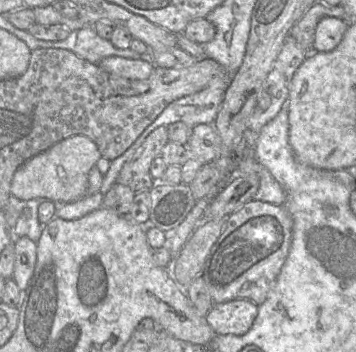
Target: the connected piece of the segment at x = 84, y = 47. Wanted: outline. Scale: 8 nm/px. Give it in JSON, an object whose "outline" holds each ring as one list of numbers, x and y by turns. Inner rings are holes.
{"outline":[[91,25,78,30,73,52,93,64,98,64,103,58,109,56,146,60,146,53,139,54,130,48,116,48,110,40,100,37]]}

